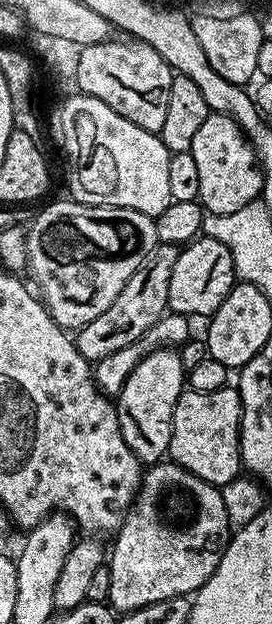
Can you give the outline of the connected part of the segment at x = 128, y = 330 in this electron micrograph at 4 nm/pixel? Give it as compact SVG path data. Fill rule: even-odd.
M156 244L155 249L137 266L133 278L121 286L121 294L113 298L113 306L105 310L105 314L97 314L93 322L78 329L74 333L73 339L77 350L92 362L105 358L109 354L114 354L116 350L121 350L141 338L153 322L157 322L168 311L167 299L169 298L169 278L173 275L173 265L177 263L179 248L173 244Z

